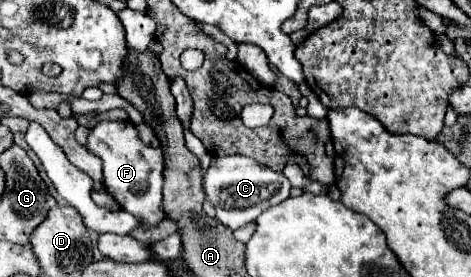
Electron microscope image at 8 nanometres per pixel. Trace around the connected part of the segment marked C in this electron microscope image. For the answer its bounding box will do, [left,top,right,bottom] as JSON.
[204,154,290,230]

